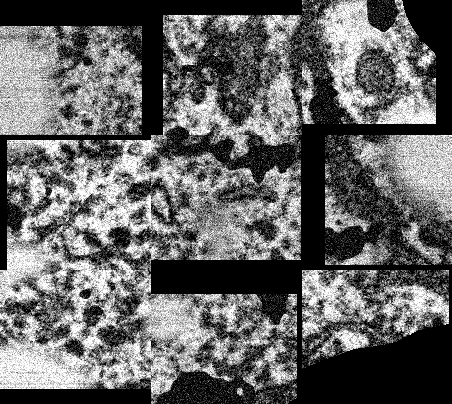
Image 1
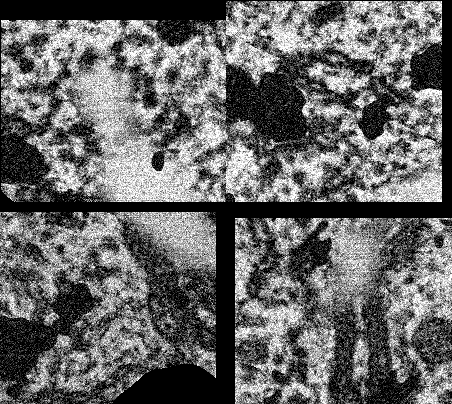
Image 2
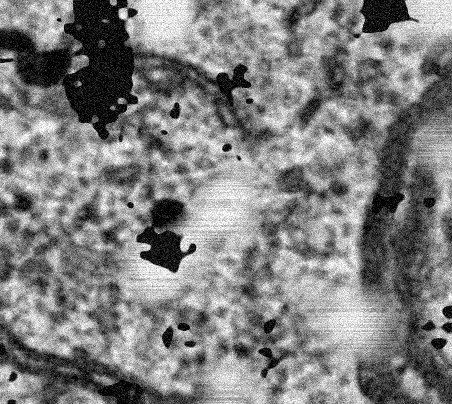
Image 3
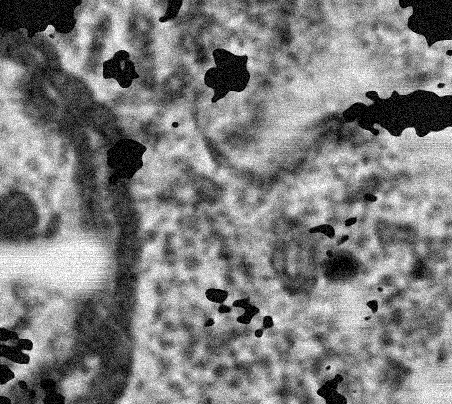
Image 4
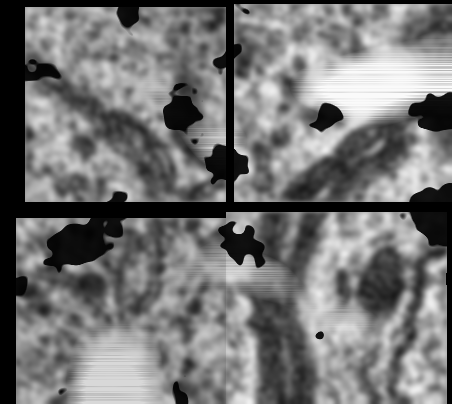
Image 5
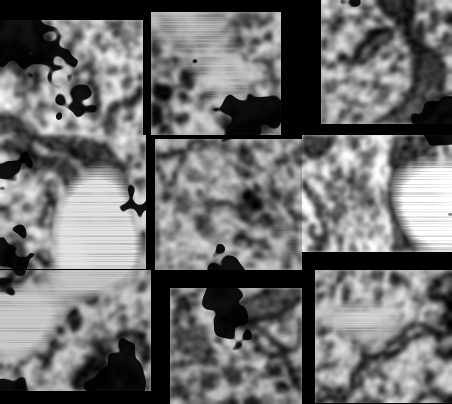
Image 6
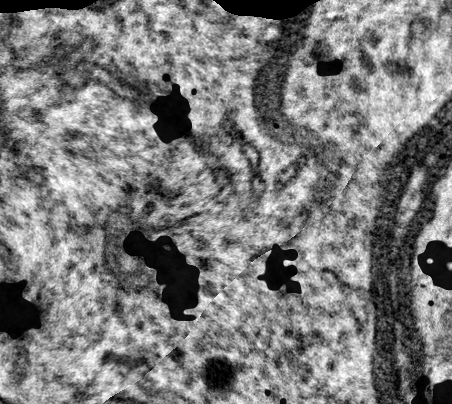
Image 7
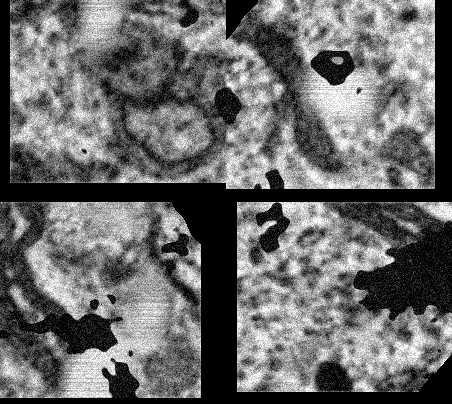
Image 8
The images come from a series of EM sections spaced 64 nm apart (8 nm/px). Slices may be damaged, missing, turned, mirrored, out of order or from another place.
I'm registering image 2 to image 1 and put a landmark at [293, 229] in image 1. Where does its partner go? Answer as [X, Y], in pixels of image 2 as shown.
[107, 262]

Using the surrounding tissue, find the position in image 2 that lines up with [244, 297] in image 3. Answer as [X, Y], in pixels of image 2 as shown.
[17, 281]

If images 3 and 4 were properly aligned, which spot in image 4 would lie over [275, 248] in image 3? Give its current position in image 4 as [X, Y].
[222, 261]

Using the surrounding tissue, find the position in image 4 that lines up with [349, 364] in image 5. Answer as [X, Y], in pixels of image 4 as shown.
[42, 302]

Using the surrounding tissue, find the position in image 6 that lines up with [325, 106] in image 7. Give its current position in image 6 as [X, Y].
[362, 99]

